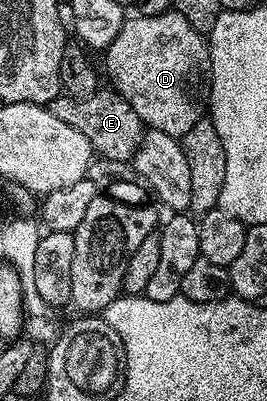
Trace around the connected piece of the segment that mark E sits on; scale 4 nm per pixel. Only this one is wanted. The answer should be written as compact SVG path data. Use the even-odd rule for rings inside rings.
M109 88L98 89L96 94L86 98L70 98L68 96L58 96L47 104L47 108L63 124L71 124L93 145L94 151L102 158L110 158L113 161L128 163L141 144L141 138L147 129L141 117L123 100L120 94Z

